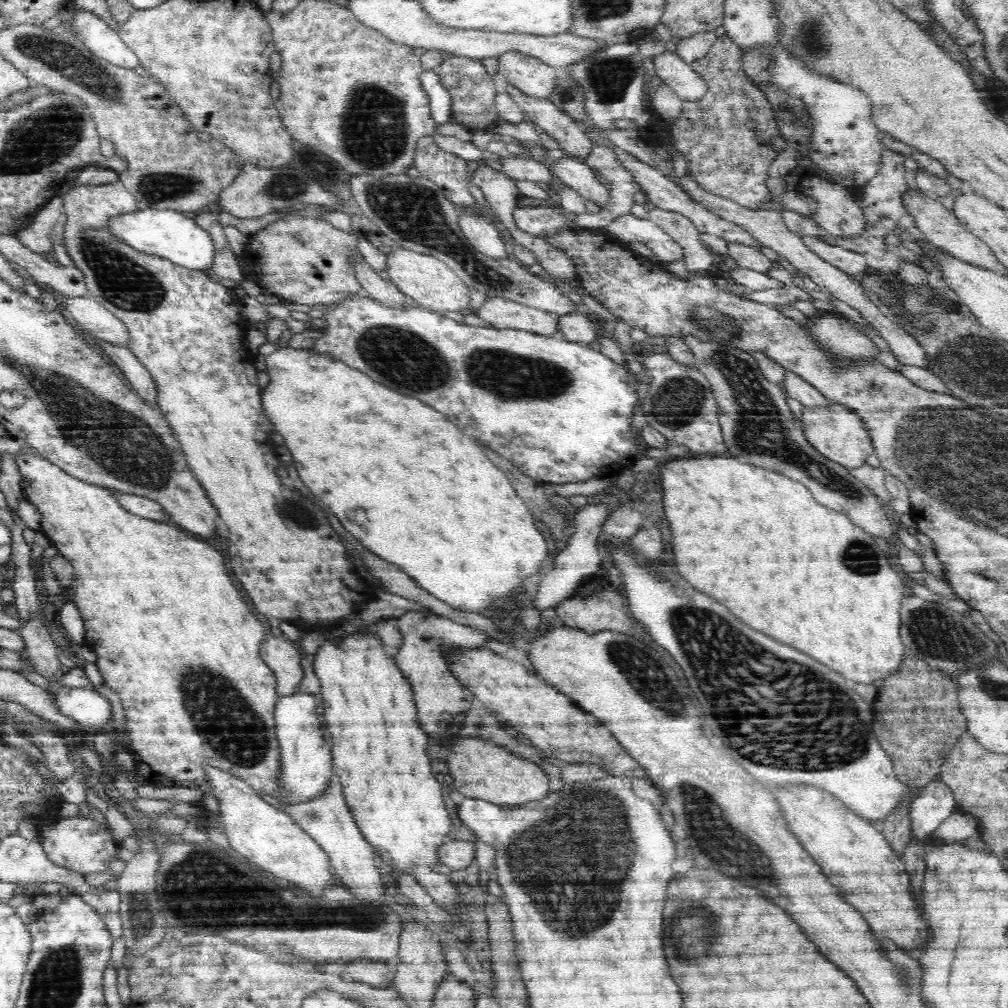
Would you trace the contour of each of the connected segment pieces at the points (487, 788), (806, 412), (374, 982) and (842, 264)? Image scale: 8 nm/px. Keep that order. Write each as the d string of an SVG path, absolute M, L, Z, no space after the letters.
M471 736L464 737L466 740L458 740L452 746L452 754L450 758L446 754L446 761L447 768L450 768L450 778L454 778L455 789L465 798L480 798L500 805L520 806L524 802L541 800L548 794L546 774L536 764L532 764L532 761L520 762L507 748L474 740Z
M836 403L823 407L804 407L800 421L803 423L804 436L808 439L809 445L826 458L846 468L864 466L868 456L875 454L870 433L864 428L864 421L848 407Z
M356 958L356 960L346 963L343 974L376 988L388 988L390 984L386 984L386 982L393 982L395 969L390 970L383 962Z
M806 237L804 244L826 262L832 263L836 268L846 274L856 276L868 270L866 259L863 254L848 249L825 244L819 238Z

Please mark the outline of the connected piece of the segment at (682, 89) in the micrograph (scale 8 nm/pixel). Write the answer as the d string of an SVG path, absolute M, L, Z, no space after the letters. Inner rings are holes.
M666 50L652 58L650 68L683 101L700 100L706 94L706 81L688 63L680 59L676 52Z

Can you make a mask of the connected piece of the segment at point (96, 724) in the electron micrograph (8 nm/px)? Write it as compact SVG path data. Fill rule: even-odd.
M58 685L54 695L58 713L74 719L79 726L93 731L110 727L112 707L107 699L92 687L74 688Z

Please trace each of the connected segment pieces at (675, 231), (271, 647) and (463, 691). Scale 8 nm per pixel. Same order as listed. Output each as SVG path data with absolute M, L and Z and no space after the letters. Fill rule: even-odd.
M651 206L648 220L662 228L682 247L688 271L710 274L721 268L717 256L704 246L700 232L686 215Z
M285 636L268 638L261 644L261 660L276 676L279 697L287 697L298 691L303 680L302 654L299 646Z
M408 612L393 621L403 640L406 640L397 648L396 665L400 671L404 670L404 674L408 674L408 683L412 682L416 713L420 714L419 726L424 726L424 732L428 735L444 733L457 724L460 710L468 712L476 705L474 694L452 675L450 655L462 654L464 650L483 649L491 636L487 631L464 626L463 623L436 614Z

